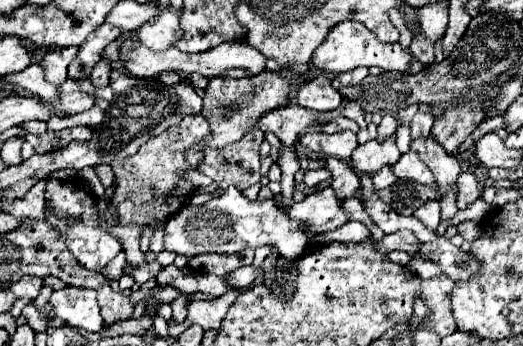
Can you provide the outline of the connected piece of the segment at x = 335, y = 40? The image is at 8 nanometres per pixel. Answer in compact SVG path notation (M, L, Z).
M341 21L339 25L335 25L327 41L323 41L311 57L315 67L323 71L333 71L333 73L351 71L357 67L379 67L383 71L411 73L411 59L413 59L411 53L403 49L399 43L383 43L377 37L373 37L373 33L365 25L355 21Z

